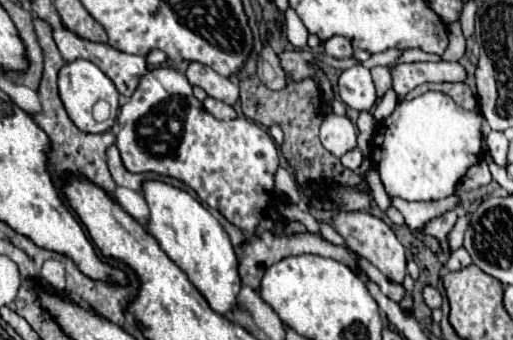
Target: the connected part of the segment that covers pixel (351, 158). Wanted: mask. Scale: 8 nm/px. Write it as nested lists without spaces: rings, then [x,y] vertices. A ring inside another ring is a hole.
[[[353,149],[353,151],[349,151],[349,153],[345,153],[341,157],[341,163],[343,163],[343,167],[357,171],[361,167],[361,163],[363,163],[363,155],[359,153],[359,149]]]

